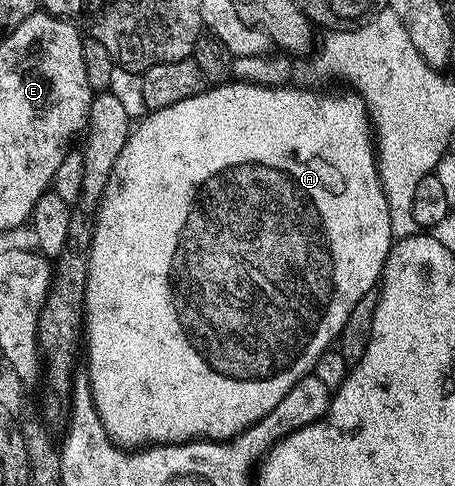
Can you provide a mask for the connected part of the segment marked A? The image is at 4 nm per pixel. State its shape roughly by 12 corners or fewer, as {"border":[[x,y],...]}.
{"border":[[363,100],[148,112],[81,325],[120,447],[227,441],[393,244]]}

